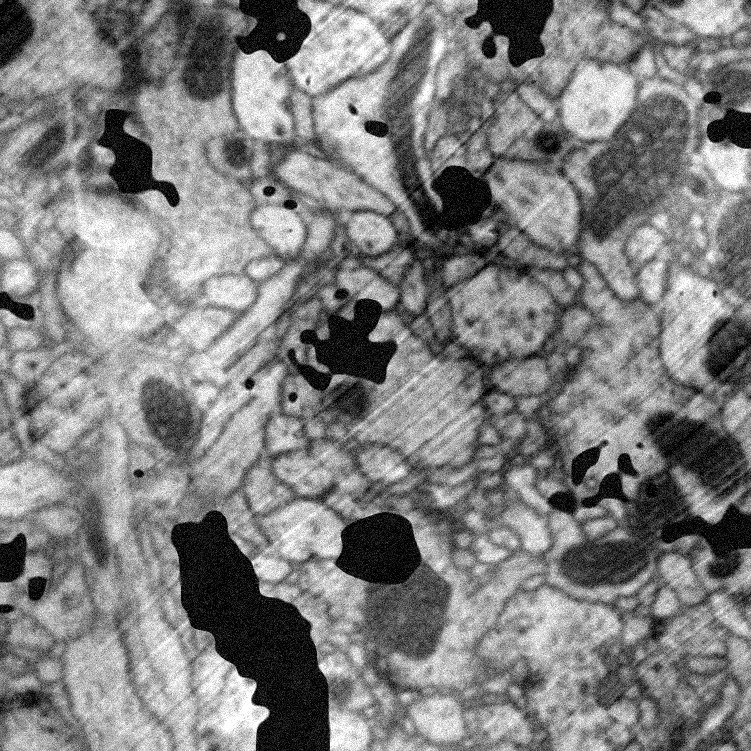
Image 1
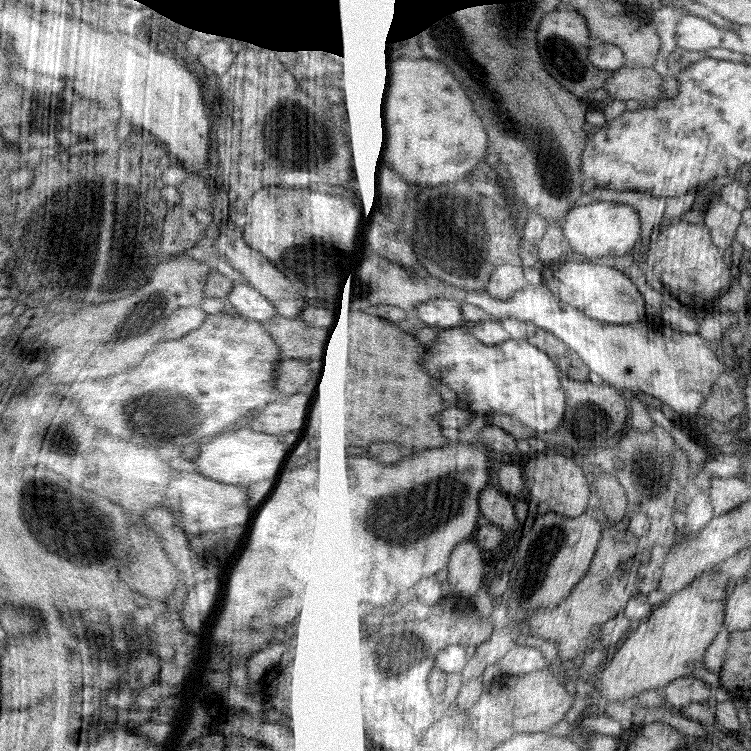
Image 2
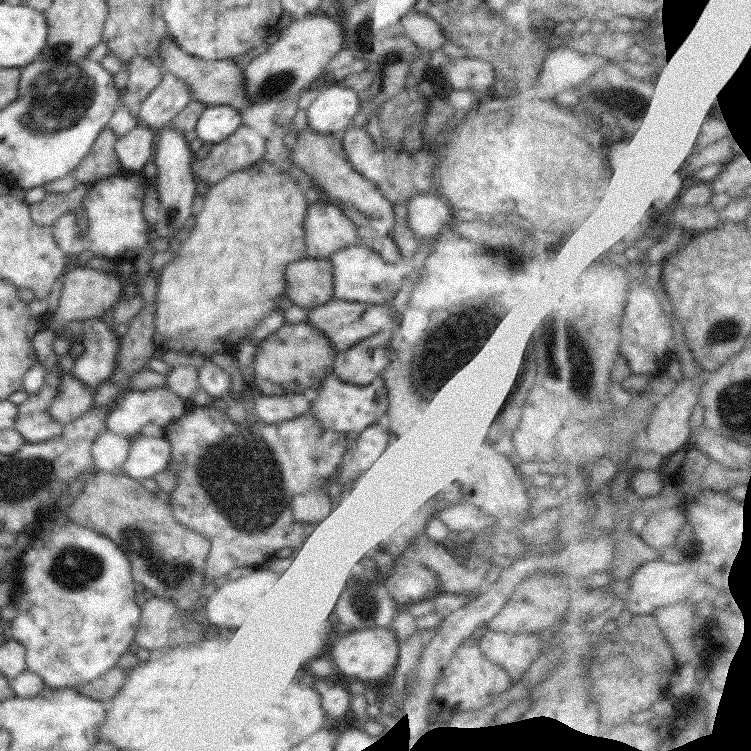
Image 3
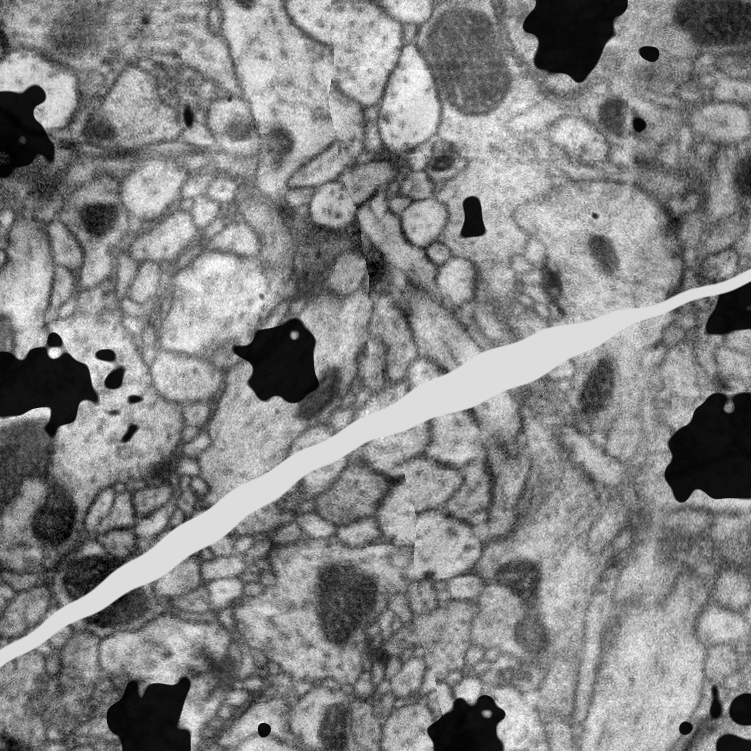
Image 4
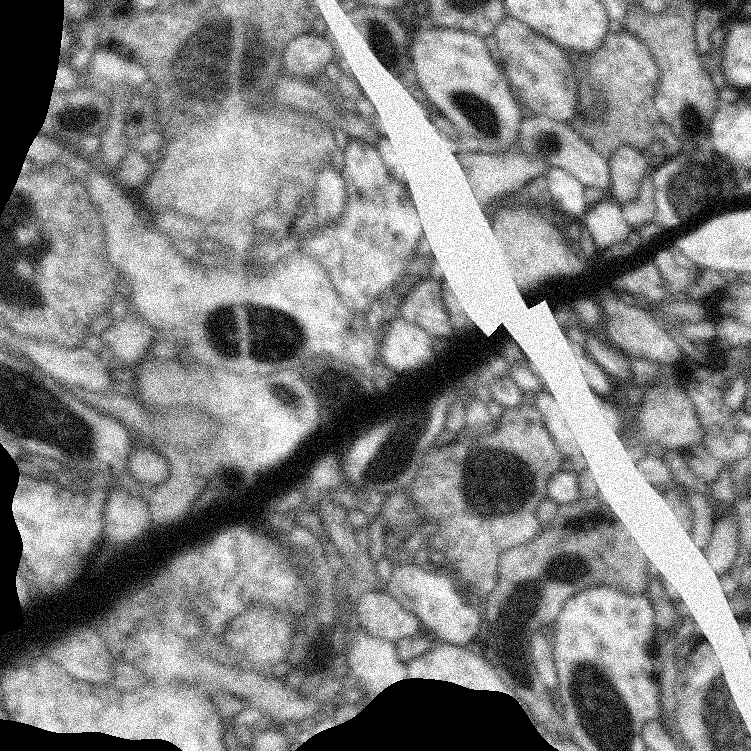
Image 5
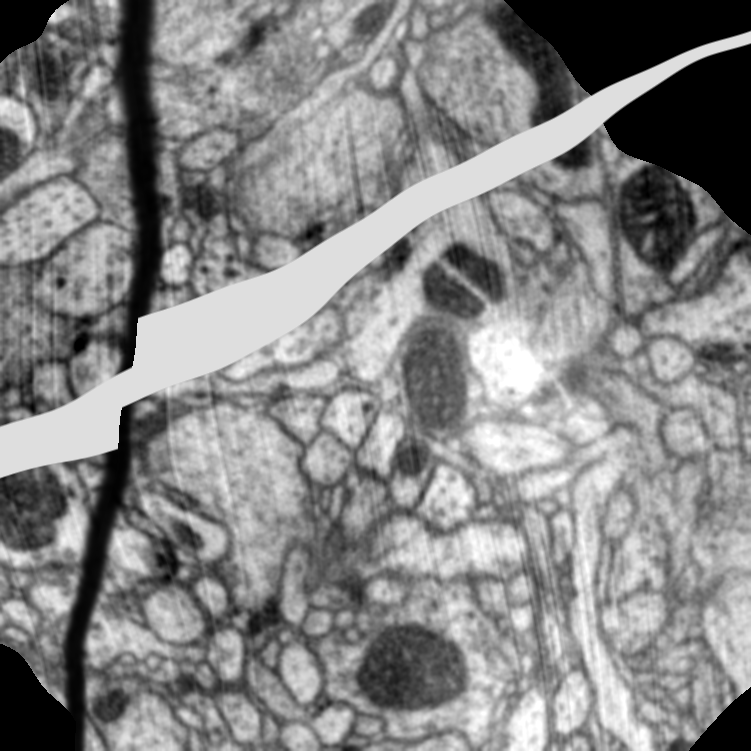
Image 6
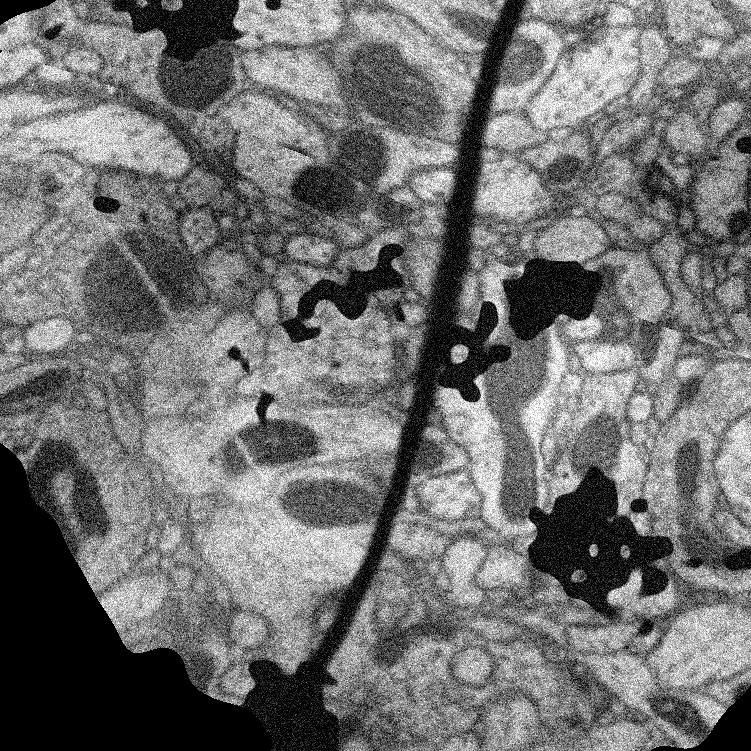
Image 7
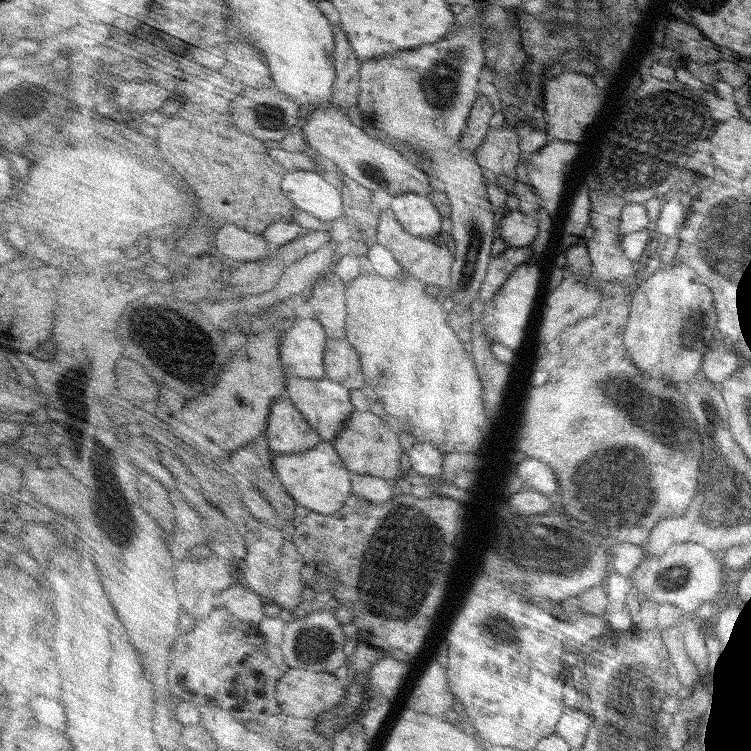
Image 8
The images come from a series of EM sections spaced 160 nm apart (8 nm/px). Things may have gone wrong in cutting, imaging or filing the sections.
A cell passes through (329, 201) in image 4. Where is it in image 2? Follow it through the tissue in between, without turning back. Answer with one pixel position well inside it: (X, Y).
(444, 314)

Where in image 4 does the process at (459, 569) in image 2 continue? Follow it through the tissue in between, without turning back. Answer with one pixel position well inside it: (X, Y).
(181, 574)

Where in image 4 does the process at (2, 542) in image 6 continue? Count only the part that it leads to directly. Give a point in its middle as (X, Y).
(149, 189)

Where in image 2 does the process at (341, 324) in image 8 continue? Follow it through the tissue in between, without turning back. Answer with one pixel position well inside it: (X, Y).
(289, 415)

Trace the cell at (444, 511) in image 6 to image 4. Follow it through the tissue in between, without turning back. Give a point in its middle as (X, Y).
(425, 548)

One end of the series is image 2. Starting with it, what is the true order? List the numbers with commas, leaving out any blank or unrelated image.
2, 7, 5, 6, 3, 8, 1, 4

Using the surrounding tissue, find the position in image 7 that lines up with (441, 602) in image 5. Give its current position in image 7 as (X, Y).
(636, 582)

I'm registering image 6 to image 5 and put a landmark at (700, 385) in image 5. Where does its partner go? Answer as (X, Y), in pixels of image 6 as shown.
(185, 689)

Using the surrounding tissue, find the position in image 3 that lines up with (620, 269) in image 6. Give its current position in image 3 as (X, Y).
(693, 424)

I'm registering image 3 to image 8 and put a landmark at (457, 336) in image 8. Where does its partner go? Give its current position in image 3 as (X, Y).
(181, 242)

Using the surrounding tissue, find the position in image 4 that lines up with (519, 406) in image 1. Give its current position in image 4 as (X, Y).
(185, 414)

